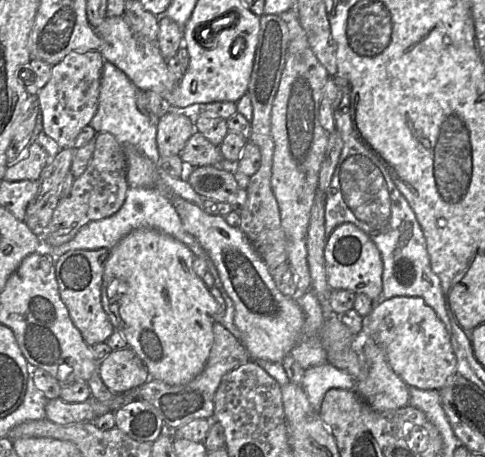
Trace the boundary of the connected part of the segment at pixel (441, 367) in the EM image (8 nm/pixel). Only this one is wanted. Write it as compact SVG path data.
M397 296L390 299L379 299L374 303L371 312L362 318L362 332L365 337L371 337L382 349L392 370L408 387L413 386L421 390L440 390L445 386L447 380L457 372L456 356L446 327L435 311L421 297Z

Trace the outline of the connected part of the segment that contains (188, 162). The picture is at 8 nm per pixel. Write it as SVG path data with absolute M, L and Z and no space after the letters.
M195 131L179 154L188 169L201 166L221 166L225 161L218 146Z

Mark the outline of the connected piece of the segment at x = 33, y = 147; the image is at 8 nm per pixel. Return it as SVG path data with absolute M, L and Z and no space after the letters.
M34 140L20 160L7 166L3 179L11 182L38 181L42 171L51 160L53 159L50 159L42 146Z

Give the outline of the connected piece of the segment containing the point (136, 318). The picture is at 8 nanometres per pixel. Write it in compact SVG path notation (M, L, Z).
M150 228L132 231L110 250L104 265L101 302L118 330L145 364L150 377L169 385L185 385L204 369L214 341L213 325L218 303L193 270L196 256L174 237Z

